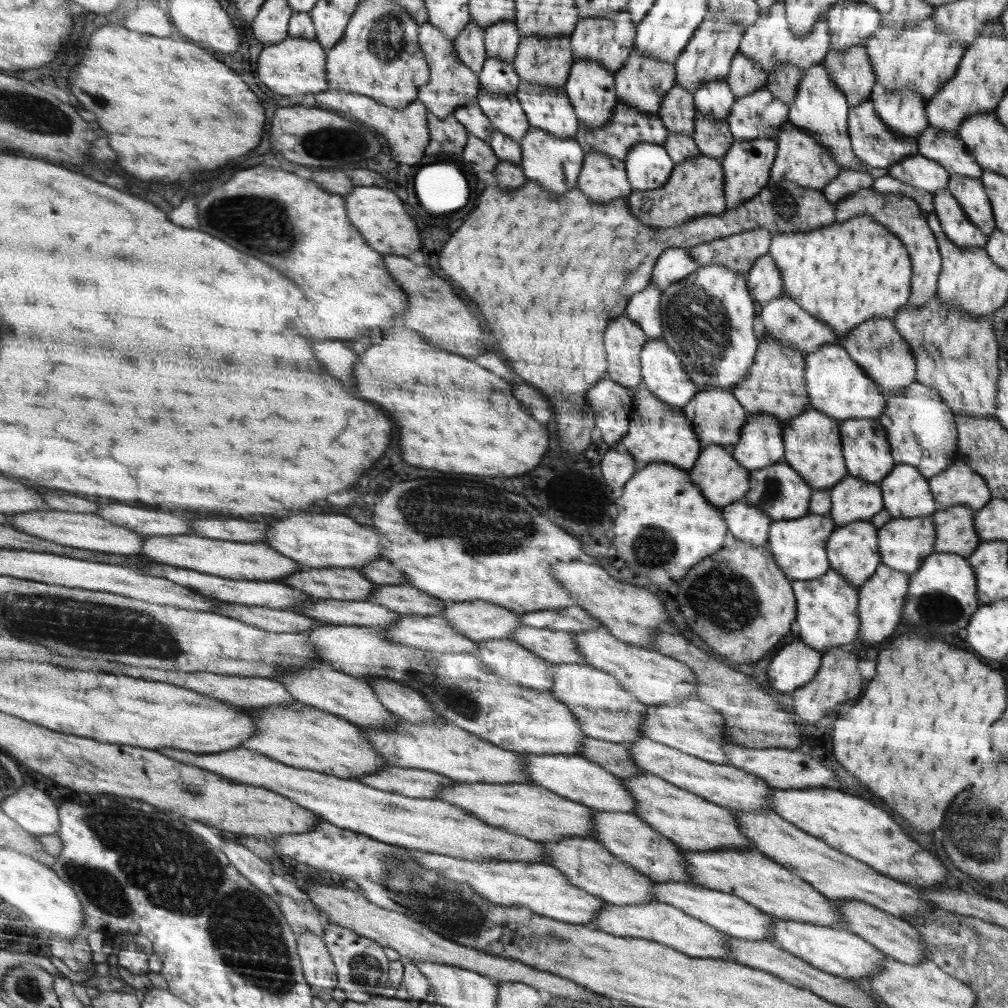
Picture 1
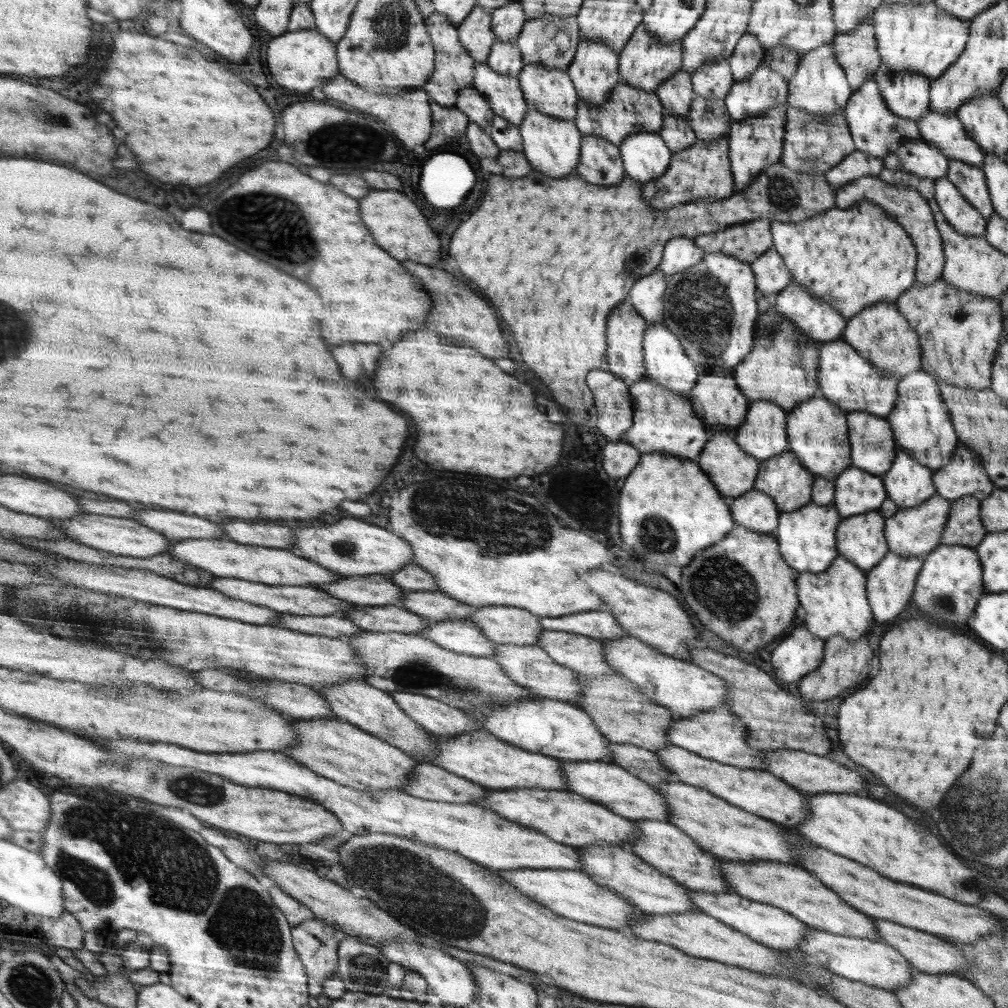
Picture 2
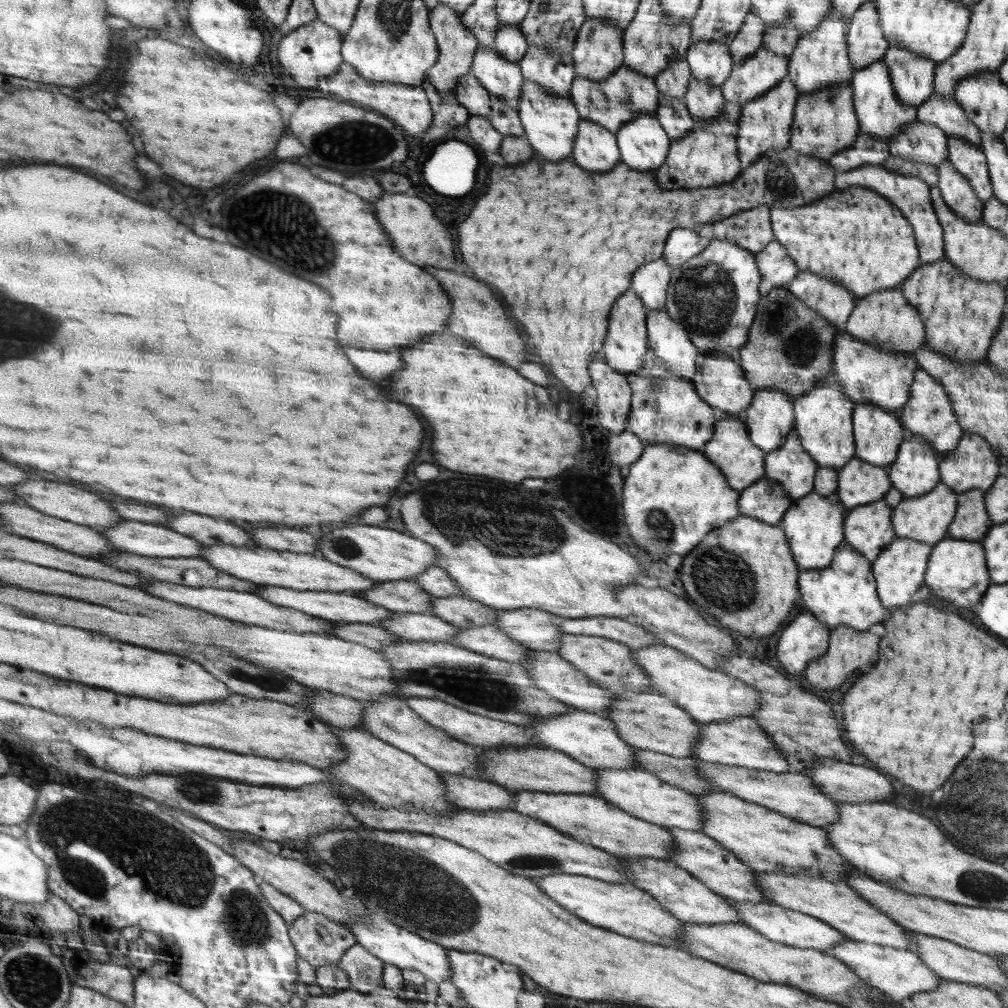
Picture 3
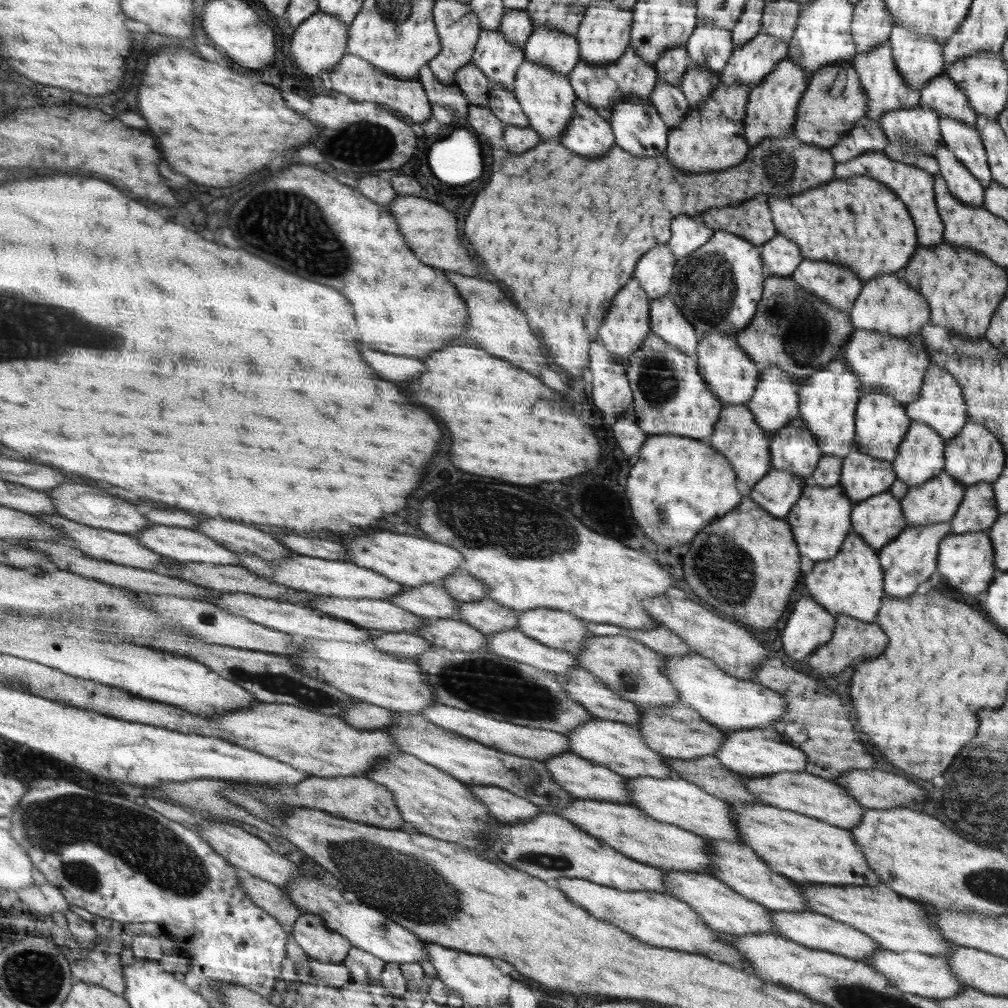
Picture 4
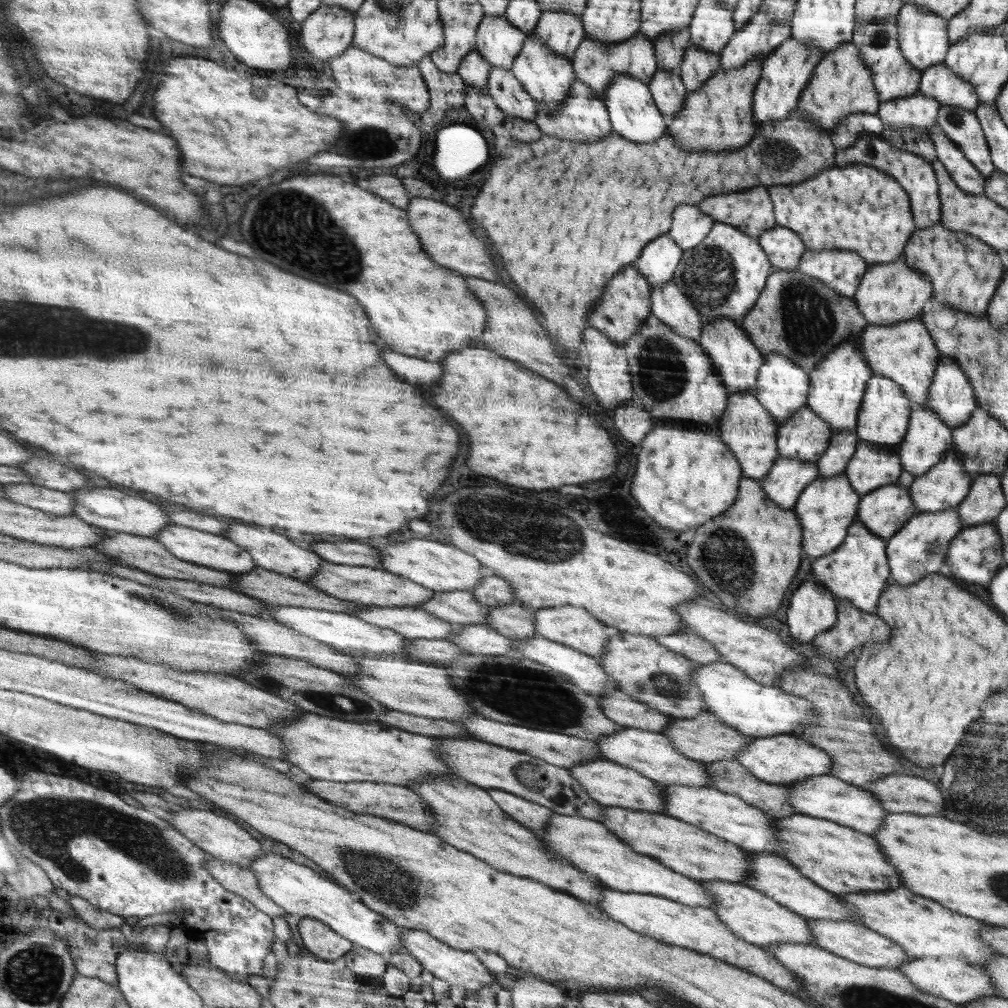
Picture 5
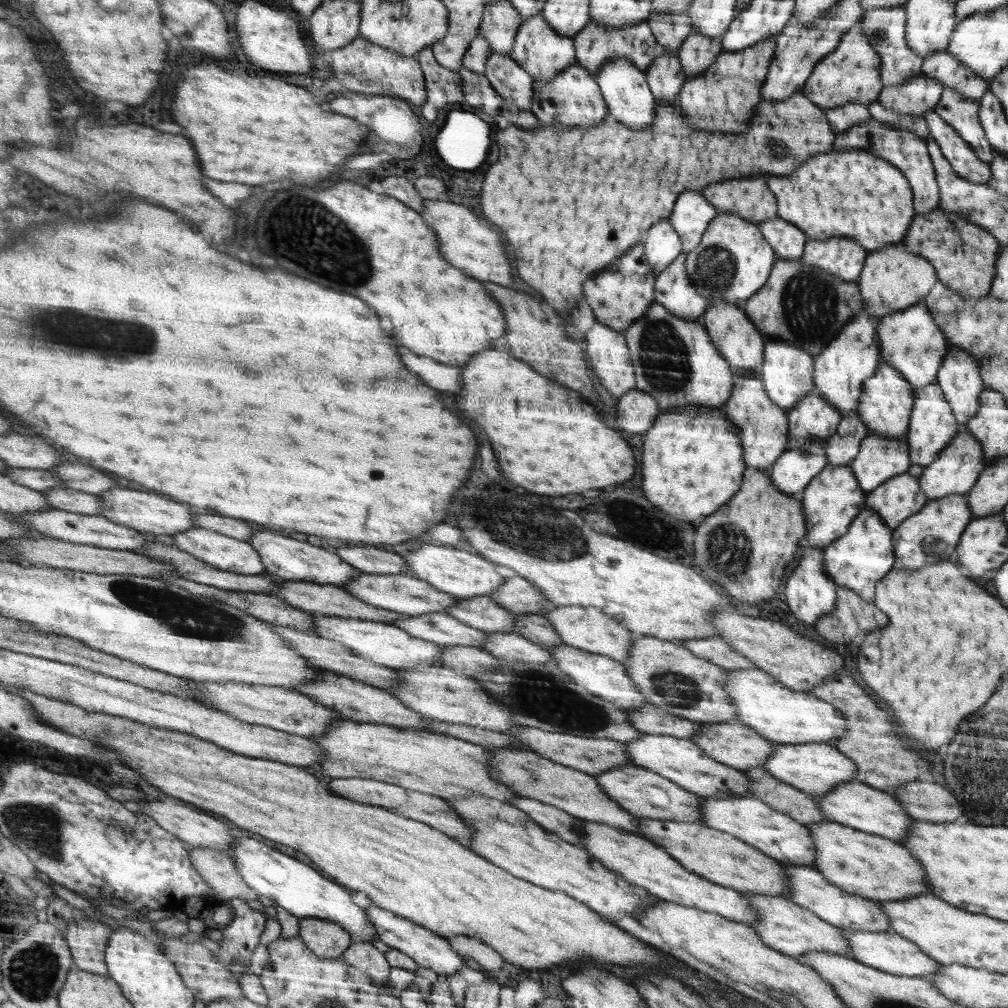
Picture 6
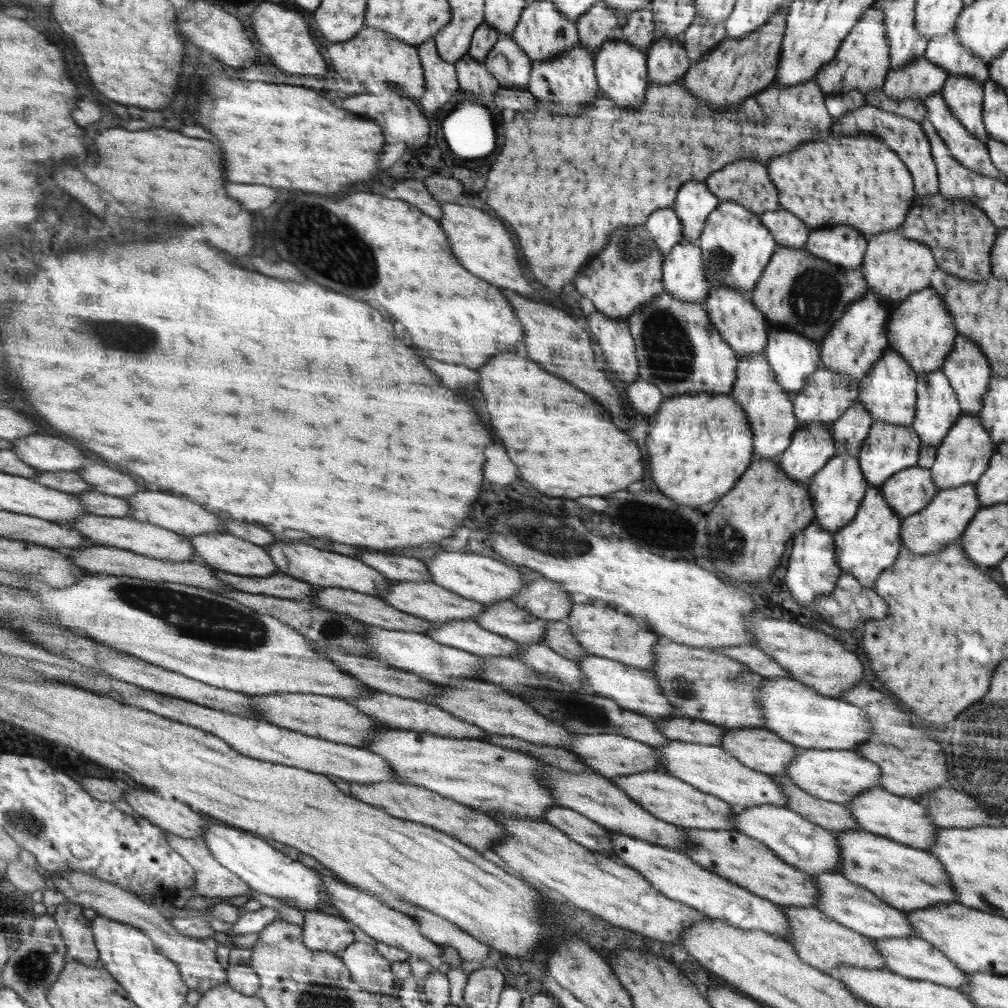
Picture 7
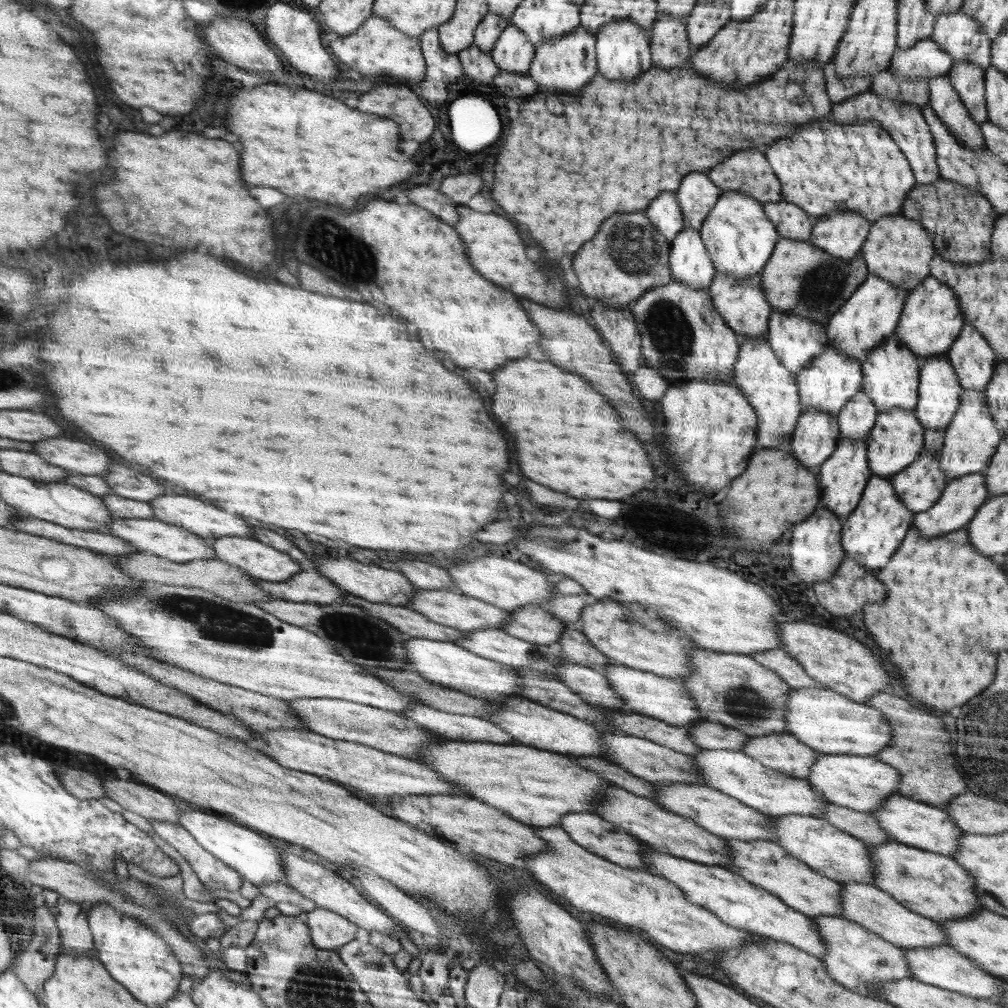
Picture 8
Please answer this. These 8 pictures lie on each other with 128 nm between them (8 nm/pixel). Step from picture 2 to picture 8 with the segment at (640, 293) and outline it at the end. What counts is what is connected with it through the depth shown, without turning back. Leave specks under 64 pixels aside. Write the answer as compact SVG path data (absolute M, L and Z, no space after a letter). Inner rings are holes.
M666 191L666 194L662 194L662 198L654 200L654 206L646 208L646 214L650 214L649 218L654 226L657 226L657 230L671 244L673 238L676 238L684 228L684 214L673 192Z

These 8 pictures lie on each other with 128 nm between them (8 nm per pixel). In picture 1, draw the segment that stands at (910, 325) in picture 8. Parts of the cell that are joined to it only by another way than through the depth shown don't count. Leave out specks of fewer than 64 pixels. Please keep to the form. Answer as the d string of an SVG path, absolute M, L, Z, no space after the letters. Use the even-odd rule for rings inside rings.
M839 342L824 345L816 352L806 354L805 358L806 382L812 408L839 422L853 418L880 419L883 416L888 398Z

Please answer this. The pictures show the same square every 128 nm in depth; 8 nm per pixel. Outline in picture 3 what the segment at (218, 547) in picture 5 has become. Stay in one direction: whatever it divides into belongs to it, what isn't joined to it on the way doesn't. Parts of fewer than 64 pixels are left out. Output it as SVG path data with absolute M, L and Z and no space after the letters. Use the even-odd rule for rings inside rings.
M125 519L122 526L106 530L110 540L124 552L136 553L142 556L202 556L206 546L186 534L180 534L172 528L136 522Z

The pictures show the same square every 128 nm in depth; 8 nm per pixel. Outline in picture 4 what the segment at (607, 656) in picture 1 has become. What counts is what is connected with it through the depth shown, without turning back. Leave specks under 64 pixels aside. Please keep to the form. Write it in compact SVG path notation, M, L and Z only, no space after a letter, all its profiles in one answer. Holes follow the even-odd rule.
M696 654L664 657L664 674L668 676L676 692L679 692L681 702L693 707L703 719L722 730L744 730L774 725L787 710L787 702L781 694L748 679L734 678L734 675L726 674L726 670L709 658Z

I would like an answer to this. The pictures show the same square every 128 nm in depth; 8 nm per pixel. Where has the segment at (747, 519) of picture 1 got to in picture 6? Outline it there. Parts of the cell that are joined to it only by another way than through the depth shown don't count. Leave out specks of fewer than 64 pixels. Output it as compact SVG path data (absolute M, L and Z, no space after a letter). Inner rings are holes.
M810 437L805 445L786 448L769 474L778 490L798 496L828 464L826 446L823 447L818 437Z

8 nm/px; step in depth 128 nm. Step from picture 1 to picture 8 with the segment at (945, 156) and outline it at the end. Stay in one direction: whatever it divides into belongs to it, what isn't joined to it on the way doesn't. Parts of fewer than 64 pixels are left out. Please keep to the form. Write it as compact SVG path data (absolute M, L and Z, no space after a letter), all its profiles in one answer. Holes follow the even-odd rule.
M962 9L935 18L930 36L951 57L953 62L978 63L983 70L992 64L992 44L978 21Z

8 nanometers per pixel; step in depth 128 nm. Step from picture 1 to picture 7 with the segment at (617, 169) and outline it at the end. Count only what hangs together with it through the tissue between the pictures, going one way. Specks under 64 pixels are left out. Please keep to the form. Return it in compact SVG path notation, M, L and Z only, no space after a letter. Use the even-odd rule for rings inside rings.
M579 42L578 46L550 61L531 63L527 91L536 97L537 104L554 106L556 114L576 114L594 102L600 84L596 77L596 57Z

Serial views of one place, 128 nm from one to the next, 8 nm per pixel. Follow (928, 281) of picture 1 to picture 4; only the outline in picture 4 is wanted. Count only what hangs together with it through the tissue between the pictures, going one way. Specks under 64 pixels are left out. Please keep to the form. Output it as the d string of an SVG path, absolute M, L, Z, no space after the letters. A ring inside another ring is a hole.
M868 152L862 156L848 160L844 164L838 164L838 178L848 178L848 176L870 176L870 178L878 178L878 182L886 182L886 186L894 186L894 194L909 209L909 213L913 217L913 222L918 222L917 238L922 242L920 246L929 247L937 245L943 241L943 222L940 218L936 202L934 200L934 176L928 174L926 170L920 170L916 166L908 166L901 162L894 162L887 152Z

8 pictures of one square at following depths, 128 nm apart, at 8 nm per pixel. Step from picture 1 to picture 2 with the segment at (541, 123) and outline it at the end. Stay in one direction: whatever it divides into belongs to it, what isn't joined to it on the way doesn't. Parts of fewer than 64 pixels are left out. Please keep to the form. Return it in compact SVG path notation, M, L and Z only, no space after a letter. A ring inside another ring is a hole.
M524 65L517 79L525 101L533 109L557 119L573 121L576 118L580 98L567 69Z

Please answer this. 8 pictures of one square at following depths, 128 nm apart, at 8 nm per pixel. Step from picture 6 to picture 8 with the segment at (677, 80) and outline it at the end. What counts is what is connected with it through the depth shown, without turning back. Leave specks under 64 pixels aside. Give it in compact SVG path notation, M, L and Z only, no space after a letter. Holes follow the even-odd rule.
M660 14L651 26L650 42L653 64L663 69L683 65L692 51L685 20Z

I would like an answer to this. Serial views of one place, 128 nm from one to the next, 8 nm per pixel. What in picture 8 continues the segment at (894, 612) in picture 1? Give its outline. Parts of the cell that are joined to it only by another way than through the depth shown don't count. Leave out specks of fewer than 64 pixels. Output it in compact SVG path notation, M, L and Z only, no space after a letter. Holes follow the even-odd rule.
M977 472L950 480L941 494L941 498L933 508L917 513L917 518L914 518L912 527L916 527L925 539L936 538L936 536L942 536L942 534L965 528L973 520L977 510L984 505L989 492L984 472Z

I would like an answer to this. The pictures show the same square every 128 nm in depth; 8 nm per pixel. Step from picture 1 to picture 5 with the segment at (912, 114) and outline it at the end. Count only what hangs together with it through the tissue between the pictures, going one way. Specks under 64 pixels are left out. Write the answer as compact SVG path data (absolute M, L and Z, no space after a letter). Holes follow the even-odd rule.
M905 4L897 14L898 36L897 41L902 54L909 63L920 72L932 65L945 61L950 49L949 22L932 11L926 12L917 4Z

